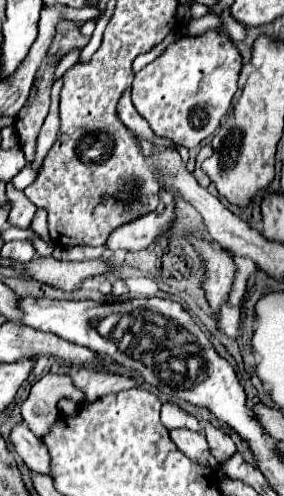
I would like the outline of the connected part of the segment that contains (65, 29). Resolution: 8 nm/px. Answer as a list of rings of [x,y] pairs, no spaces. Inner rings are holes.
[[[64,21],[58,25],[56,29],[56,37],[54,37],[54,43],[50,45],[50,51],[48,51],[48,57],[54,55],[54,53],[60,53],[66,55],[70,49],[74,47],[84,47],[88,43],[88,37],[80,35],[80,29],[72,23],[72,21]]]

